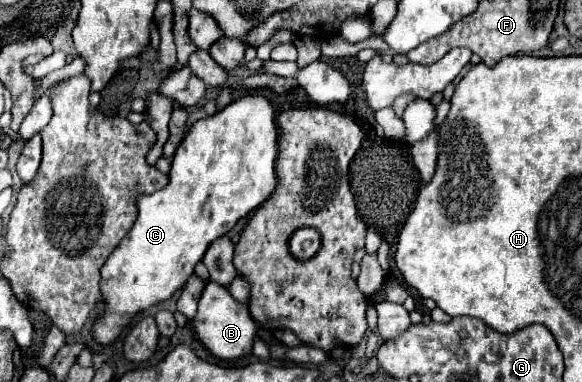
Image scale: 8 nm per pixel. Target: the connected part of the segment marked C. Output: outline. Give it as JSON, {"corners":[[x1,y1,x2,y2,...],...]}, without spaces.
{"corners":[[256,95,240,97,216,115,200,119,190,127,188,135,176,149,168,187,152,195,136,197,138,217,128,235,120,241,120,245,112,251,112,255,102,267,100,291,106,309,96,317,92,325,92,337,100,345,112,345,120,337,122,329,134,319,134,315,156,303,170,299,178,289,182,289,188,277,194,273,196,263,204,257,208,245,214,239,226,235,242,217,252,213,256,207,262,205,264,199,272,195,277,185,276,139,278,129,274,121,274,109,268,103,268,99]]}

